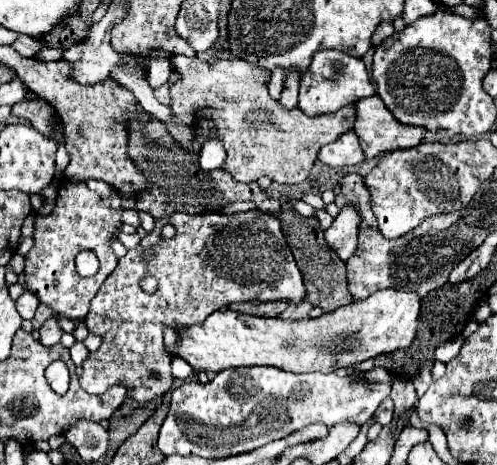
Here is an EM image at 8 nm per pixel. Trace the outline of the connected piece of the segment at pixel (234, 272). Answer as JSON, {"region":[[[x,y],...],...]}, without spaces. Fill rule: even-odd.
{"region":[[[261,211],[195,217],[187,213],[173,213],[169,217],[157,219],[155,231],[147,233],[147,237],[141,239],[141,243],[135,249],[127,251],[127,255],[119,259],[115,271],[103,281],[99,293],[91,301],[91,309],[83,321],[87,331],[99,335],[103,343],[95,353],[89,353],[87,361],[81,365],[83,367],[83,375],[79,377],[81,387],[91,395],[103,395],[109,387],[117,383],[125,385],[127,395],[119,407],[119,411],[125,417],[131,415],[135,409],[143,407],[147,401],[153,401],[155,397],[165,394],[171,389],[174,378],[171,373],[172,357],[164,349],[163,325],[175,327],[177,323],[183,325],[203,323],[207,315],[229,305],[231,291],[247,291],[251,293],[249,299],[263,303],[287,301],[291,305],[301,305],[305,301],[305,285],[301,271],[297,269],[297,263],[281,233],[281,225],[273,215],[265,215]],[[163,225],[175,227],[177,233],[173,239],[161,241]],[[151,247],[155,249],[155,255],[149,261],[145,261],[143,253]],[[145,273],[151,273],[159,279],[159,289],[153,295],[143,293],[139,287],[139,279]]]}

